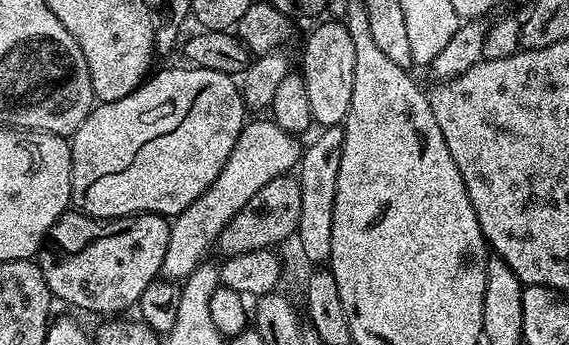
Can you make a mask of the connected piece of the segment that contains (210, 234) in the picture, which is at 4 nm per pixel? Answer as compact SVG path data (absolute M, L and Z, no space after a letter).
M256 118L256 121L245 123L240 131L238 142L234 142L234 150L230 150L230 158L226 158L226 166L214 178L214 182L197 200L192 202L182 214L171 217L170 242L166 250L166 258L162 258L160 276L171 282L182 282L199 264L205 263L207 254L220 239L220 232L266 186L266 182L274 182L274 178L289 175L299 165L302 155L302 144L297 137L278 127L271 118Z

